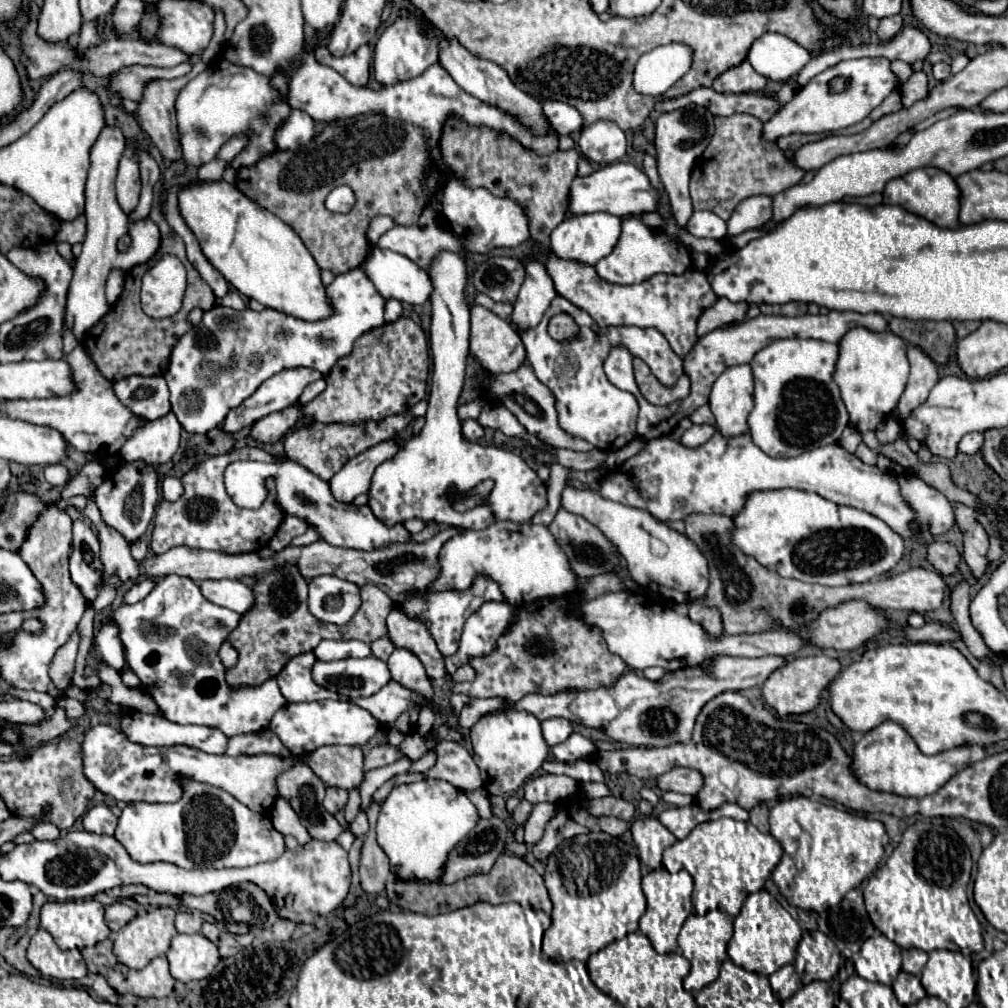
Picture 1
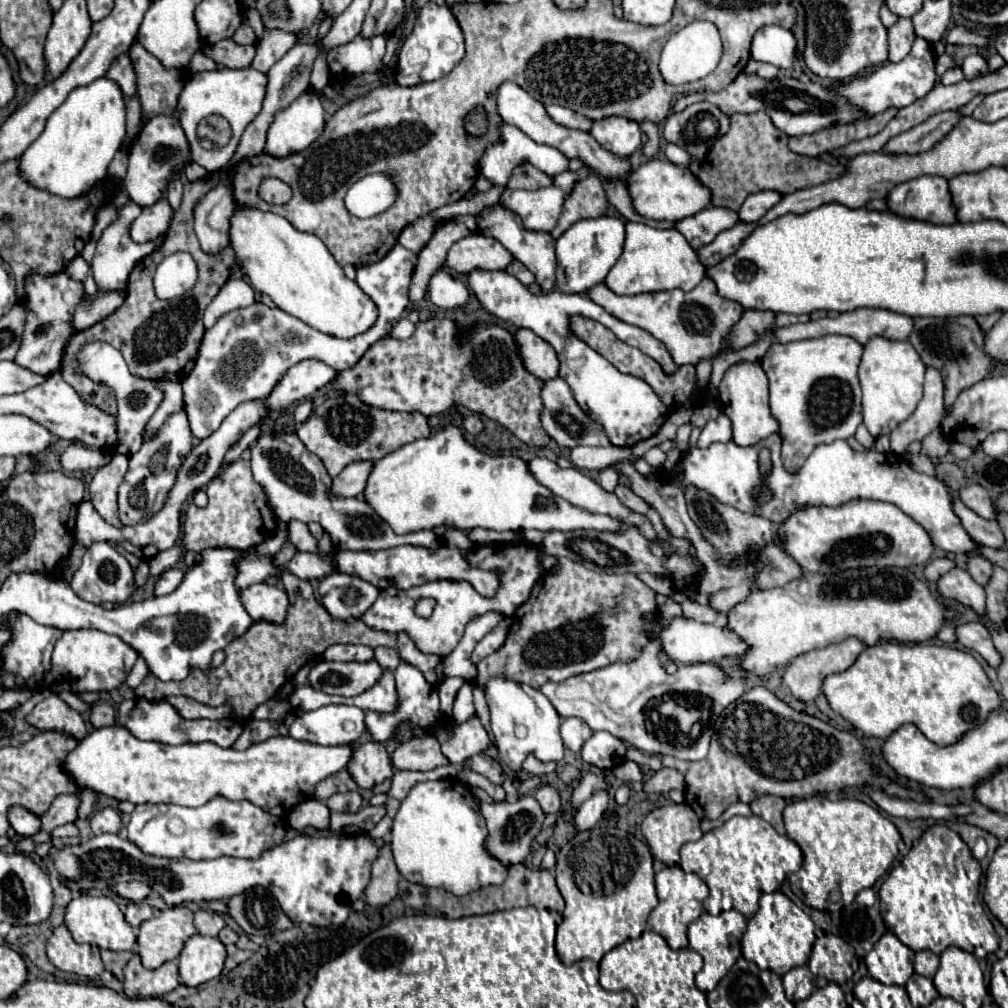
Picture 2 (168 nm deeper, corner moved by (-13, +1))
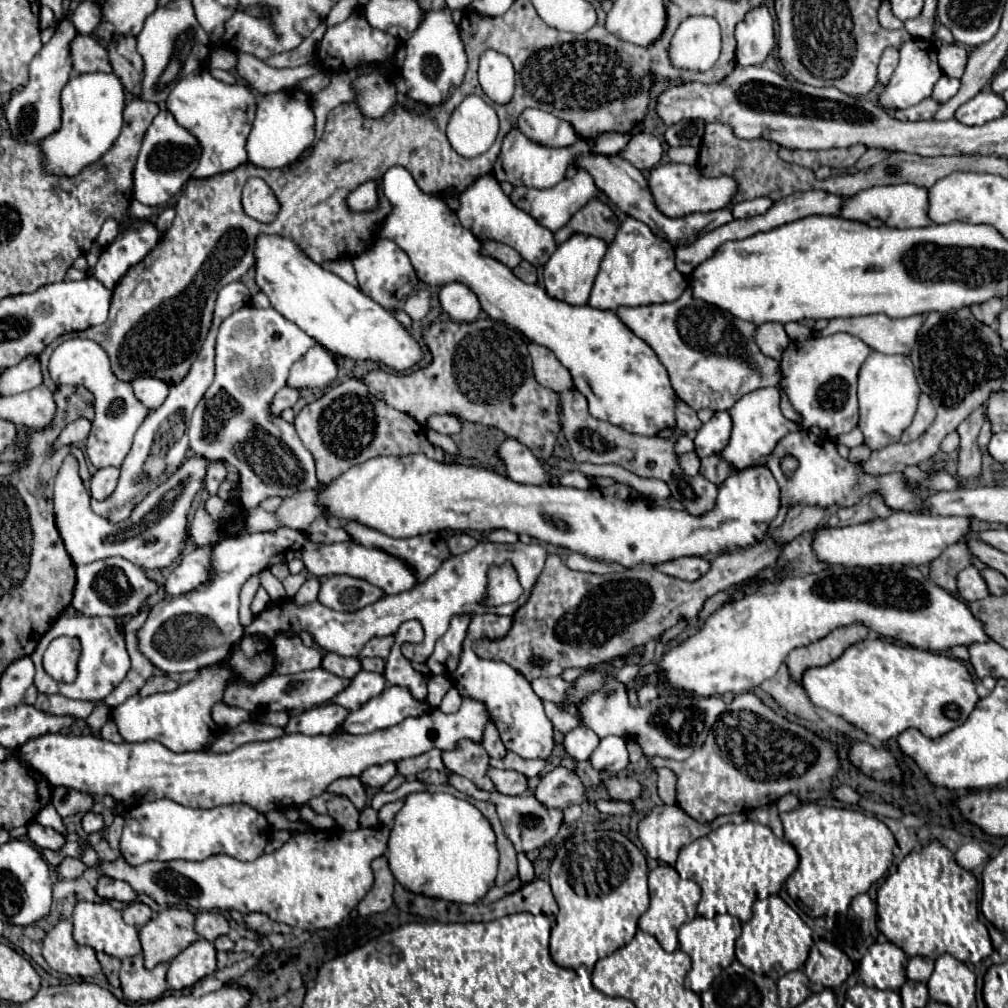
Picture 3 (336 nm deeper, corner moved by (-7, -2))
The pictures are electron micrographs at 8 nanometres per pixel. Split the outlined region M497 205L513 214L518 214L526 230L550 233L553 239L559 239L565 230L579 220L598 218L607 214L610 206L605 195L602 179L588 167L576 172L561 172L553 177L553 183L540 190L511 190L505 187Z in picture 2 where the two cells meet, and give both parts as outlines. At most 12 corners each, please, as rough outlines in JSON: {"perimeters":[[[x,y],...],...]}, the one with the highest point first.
{"perimeters":[[[588,167],[540,190],[505,187],[497,205],[526,230],[551,233]],[[588,169],[565,197],[551,230],[559,239],[579,220],[607,214],[602,179]]]}

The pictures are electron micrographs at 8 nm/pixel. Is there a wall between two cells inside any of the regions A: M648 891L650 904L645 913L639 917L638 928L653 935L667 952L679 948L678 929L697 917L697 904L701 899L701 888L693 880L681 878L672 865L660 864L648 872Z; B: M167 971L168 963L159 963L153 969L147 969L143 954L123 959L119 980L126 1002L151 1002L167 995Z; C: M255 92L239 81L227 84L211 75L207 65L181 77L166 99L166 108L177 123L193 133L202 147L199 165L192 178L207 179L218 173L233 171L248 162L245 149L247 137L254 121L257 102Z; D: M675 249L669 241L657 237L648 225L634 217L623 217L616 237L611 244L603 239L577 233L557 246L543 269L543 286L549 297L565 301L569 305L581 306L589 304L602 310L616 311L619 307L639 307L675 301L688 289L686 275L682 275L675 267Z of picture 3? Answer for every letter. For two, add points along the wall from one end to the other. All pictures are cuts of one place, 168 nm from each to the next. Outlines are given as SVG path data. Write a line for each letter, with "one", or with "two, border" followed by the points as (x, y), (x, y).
A: one
B: one
C: one
D: two, border (608, 244), (594, 276), (587, 299), (588, 303)

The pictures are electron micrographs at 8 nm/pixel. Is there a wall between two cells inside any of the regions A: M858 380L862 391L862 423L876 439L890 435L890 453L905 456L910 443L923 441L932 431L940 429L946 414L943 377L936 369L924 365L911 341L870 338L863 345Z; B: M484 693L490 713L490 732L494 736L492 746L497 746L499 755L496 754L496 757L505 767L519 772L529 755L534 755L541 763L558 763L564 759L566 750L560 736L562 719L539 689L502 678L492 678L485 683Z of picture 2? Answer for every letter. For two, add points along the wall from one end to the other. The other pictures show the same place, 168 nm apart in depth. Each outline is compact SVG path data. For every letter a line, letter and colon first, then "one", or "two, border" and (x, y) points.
A: two, border (926, 367), (920, 399), (910, 416), (902, 421), (890, 435)
B: one

